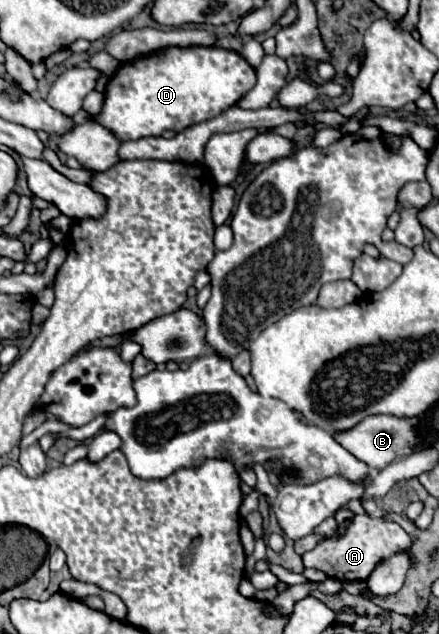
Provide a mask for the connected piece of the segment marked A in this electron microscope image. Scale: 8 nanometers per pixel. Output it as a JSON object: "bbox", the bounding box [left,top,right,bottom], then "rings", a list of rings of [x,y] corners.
{"bbox":[303,513,411,581],"rings":[[[363,513],[363,515],[353,517],[353,521],[343,537],[321,541],[315,549],[307,551],[303,555],[303,565],[319,569],[331,579],[365,581],[379,561],[393,555],[395,551],[409,549],[409,547],[411,547],[411,537],[403,531],[403,527],[399,523],[387,521],[383,517],[369,517]]]}

